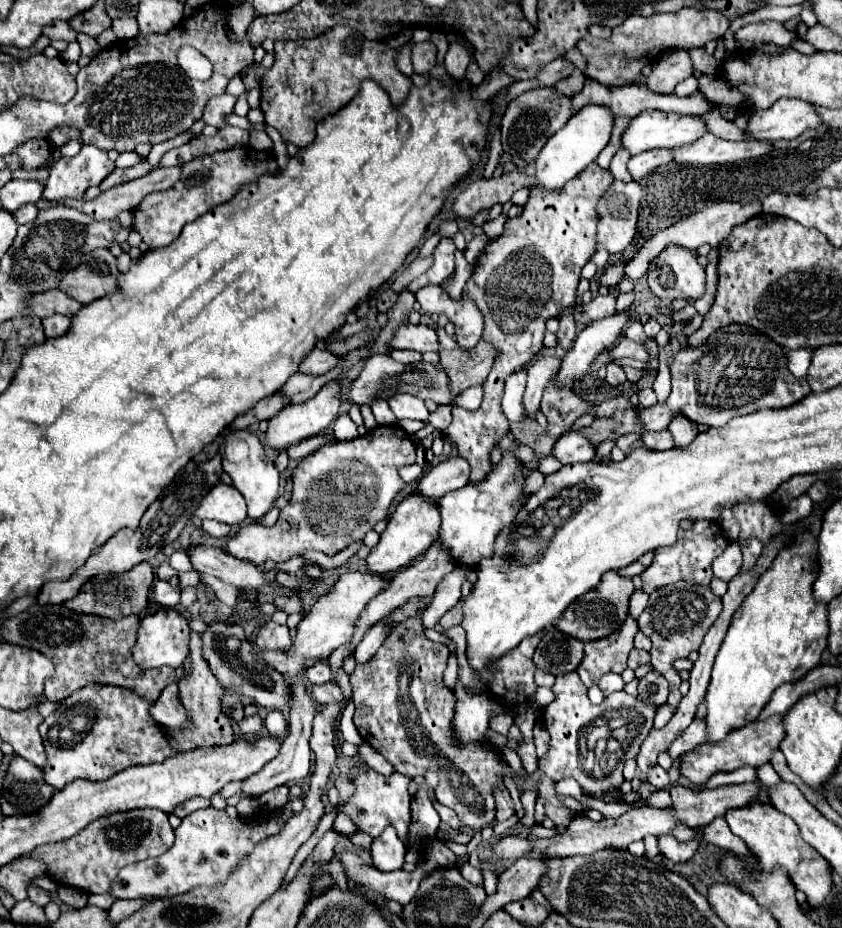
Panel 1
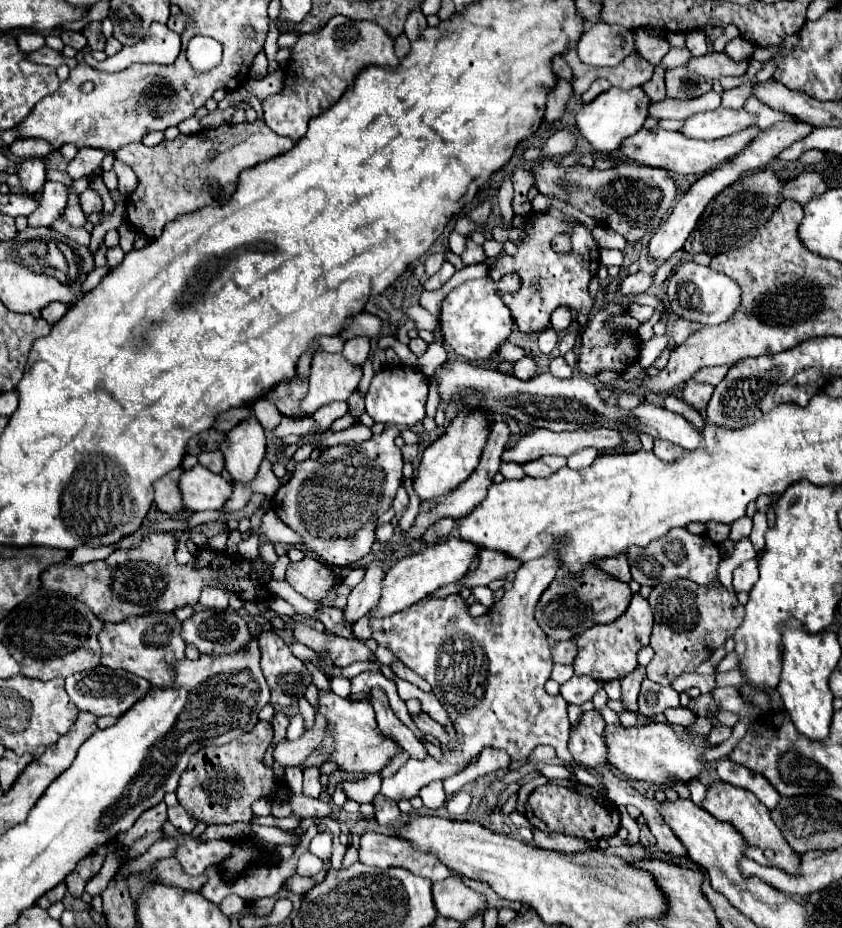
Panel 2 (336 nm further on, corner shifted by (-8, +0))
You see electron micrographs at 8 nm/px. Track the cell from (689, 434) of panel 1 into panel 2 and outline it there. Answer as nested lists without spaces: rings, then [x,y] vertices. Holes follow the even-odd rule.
[[[688,380],[682,390],[682,400],[700,412],[706,408],[708,400],[712,398],[712,392],[714,392],[714,388],[710,384],[698,384],[694,380]]]

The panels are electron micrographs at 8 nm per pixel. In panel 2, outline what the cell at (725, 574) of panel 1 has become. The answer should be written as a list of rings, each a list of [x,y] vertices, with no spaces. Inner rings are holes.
[[[752,558],[734,570],[732,584],[734,584],[736,592],[750,592],[750,588],[756,584],[756,580],[758,580],[758,562],[756,562],[756,558]]]

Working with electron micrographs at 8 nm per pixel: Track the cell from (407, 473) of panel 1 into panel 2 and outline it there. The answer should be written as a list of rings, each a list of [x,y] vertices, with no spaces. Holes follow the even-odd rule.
[[[402,482],[393,500],[392,507],[395,513],[399,514],[402,513],[407,508],[408,504],[409,504],[409,496]]]

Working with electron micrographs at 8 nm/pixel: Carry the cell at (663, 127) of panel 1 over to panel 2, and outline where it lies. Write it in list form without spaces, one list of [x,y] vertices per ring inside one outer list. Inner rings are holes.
[[[716,108],[710,112],[700,112],[684,120],[684,126],[680,128],[680,134],[686,138],[698,138],[698,140],[716,140],[724,138],[732,132],[740,132],[740,128],[748,128],[748,124],[756,124],[752,116],[744,110],[726,110]]]

